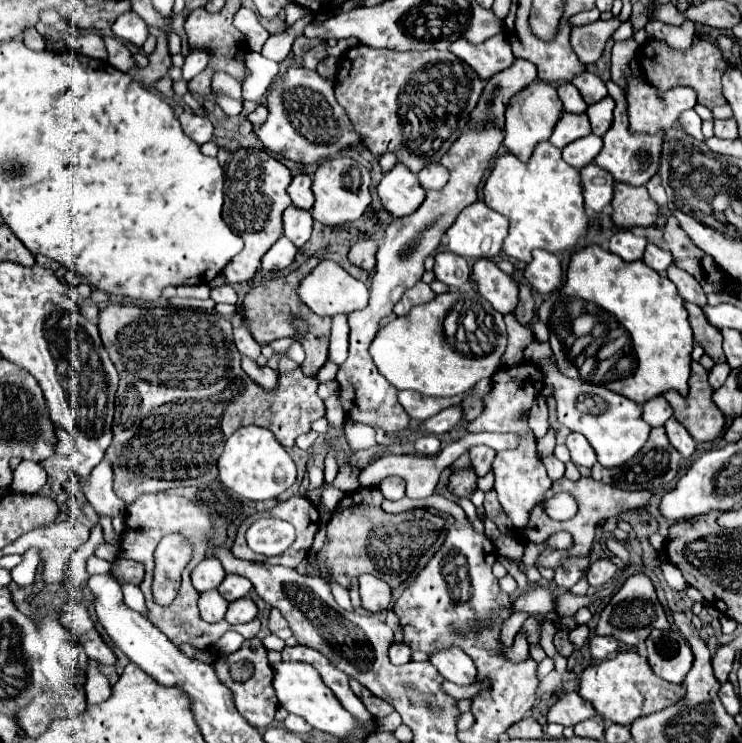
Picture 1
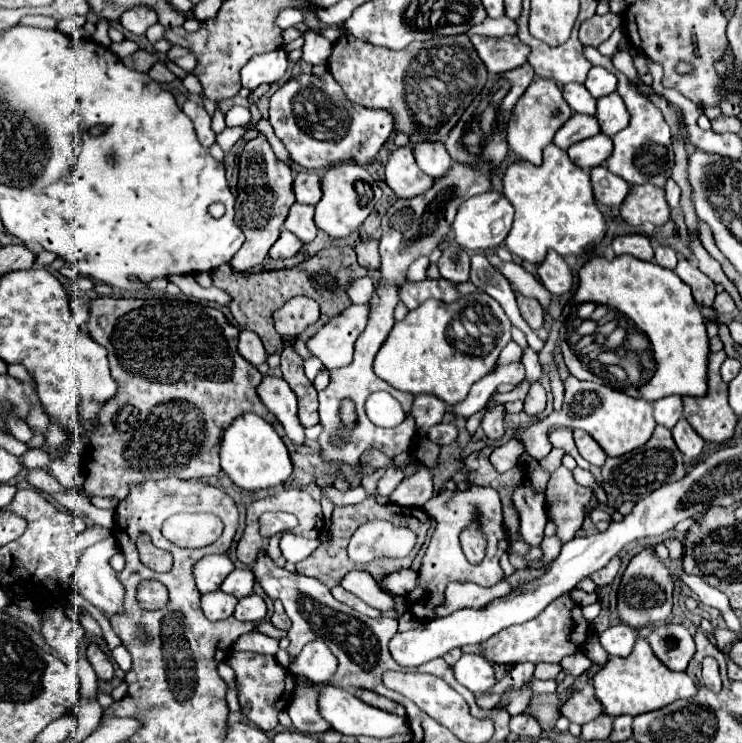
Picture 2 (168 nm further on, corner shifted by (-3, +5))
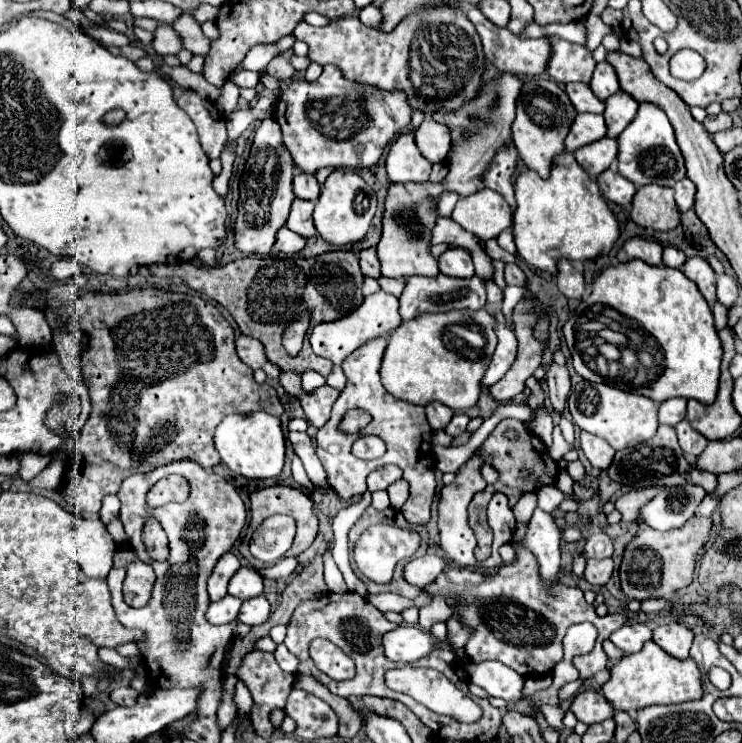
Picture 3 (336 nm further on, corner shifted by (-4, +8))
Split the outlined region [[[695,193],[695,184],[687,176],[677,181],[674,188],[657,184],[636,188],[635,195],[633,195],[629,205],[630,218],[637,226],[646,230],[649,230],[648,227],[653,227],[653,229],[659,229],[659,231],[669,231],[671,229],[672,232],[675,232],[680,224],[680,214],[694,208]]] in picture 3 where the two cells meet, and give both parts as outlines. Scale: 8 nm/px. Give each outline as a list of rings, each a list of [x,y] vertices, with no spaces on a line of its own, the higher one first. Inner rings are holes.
[[[685,176],[674,185],[674,201],[676,208],[679,208],[680,214],[686,213],[694,208],[694,196],[696,193],[695,184]]]
[[[657,184],[646,185],[641,188],[636,188],[631,204],[629,205],[629,214],[633,222],[646,230],[648,227],[659,229],[659,231],[675,232],[680,224],[680,211],[676,208],[674,201],[674,188],[659,186]]]

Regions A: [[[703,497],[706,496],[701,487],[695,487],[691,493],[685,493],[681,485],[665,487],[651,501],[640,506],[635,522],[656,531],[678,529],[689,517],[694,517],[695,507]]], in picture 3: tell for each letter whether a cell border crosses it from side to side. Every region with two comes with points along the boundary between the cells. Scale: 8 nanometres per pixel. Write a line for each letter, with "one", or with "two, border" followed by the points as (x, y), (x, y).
A: one

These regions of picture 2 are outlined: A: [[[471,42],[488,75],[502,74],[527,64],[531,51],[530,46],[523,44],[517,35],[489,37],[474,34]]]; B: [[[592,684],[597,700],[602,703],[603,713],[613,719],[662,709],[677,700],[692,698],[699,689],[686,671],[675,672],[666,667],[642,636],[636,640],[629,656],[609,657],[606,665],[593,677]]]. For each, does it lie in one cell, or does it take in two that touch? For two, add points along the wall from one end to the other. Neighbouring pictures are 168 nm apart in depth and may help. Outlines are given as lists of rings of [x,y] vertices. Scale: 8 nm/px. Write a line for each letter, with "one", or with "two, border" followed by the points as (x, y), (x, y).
A: one
B: one

